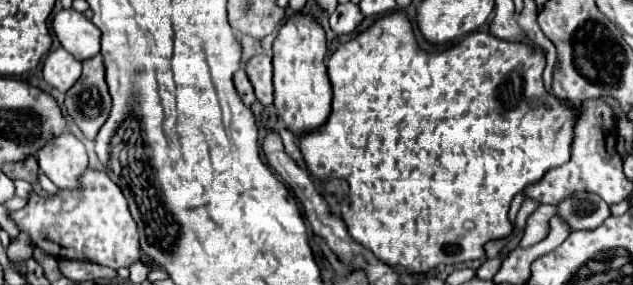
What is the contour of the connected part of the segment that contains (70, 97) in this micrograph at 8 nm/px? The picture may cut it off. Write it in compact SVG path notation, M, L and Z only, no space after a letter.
M93 56L83 62L83 74L65 94L67 112L73 116L81 132L95 140L95 134L107 120L111 110L111 96L105 82L105 68L101 56Z

